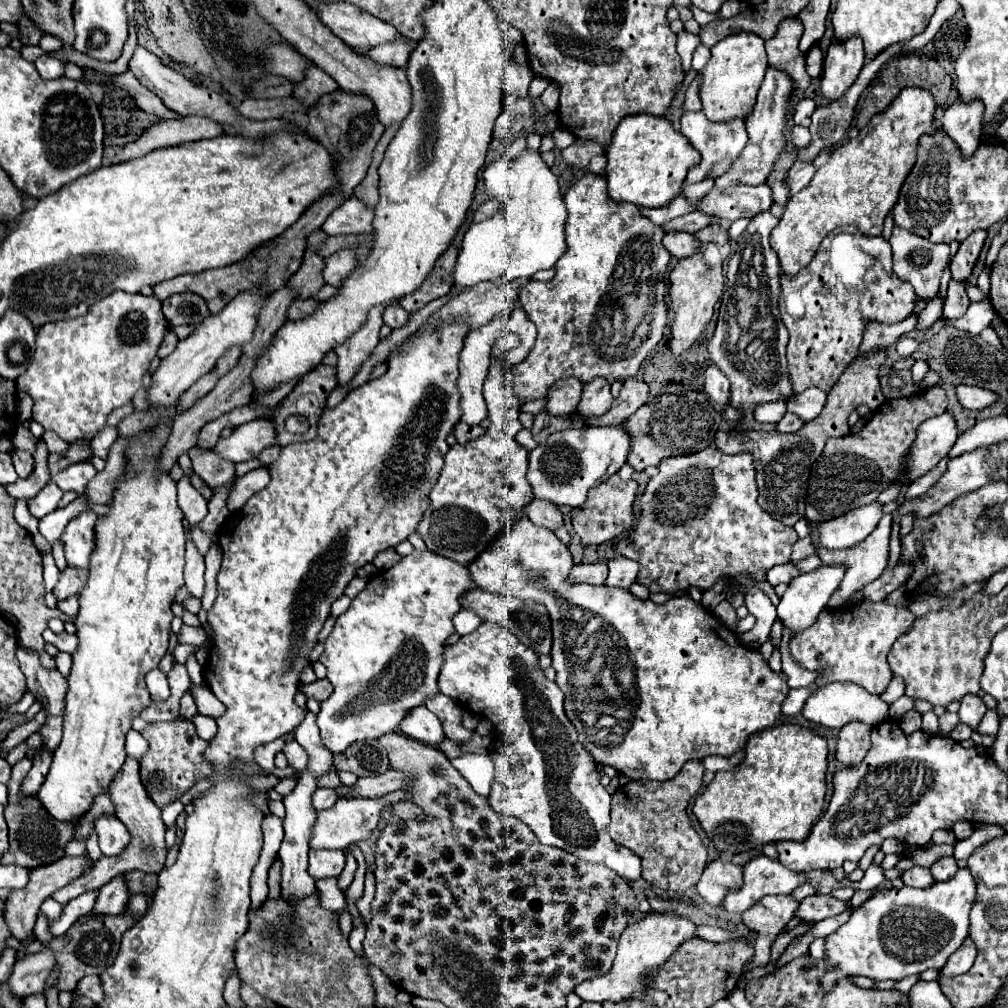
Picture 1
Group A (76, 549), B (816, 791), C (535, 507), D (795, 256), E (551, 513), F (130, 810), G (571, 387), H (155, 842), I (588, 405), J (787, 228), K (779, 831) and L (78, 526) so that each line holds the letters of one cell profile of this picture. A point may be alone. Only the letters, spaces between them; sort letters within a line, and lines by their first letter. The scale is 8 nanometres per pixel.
A L
B K
C E
D J
F H
G
I

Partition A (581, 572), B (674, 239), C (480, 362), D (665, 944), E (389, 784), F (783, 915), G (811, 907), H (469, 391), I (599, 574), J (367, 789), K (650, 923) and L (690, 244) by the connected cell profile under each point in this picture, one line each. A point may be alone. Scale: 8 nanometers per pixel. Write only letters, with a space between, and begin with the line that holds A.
A I
B L
C H
D K
E J
F
G

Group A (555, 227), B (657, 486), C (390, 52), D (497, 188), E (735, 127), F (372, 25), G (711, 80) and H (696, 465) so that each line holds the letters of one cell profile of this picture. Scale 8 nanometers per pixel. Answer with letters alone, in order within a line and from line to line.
A D
B H
C
E
F
G

